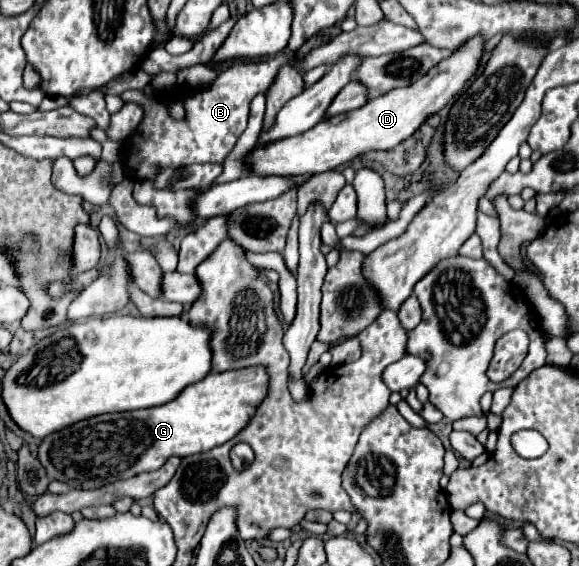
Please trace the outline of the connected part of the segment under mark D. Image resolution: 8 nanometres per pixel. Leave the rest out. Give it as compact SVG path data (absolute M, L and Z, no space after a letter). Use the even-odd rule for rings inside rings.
M473 38L463 44L451 58L437 64L429 70L421 82L415 82L405 88L391 90L389 94L377 96L369 100L365 106L351 110L347 114L337 114L329 120L321 120L317 126L309 128L305 134L297 134L293 138L285 138L285 142L273 142L273 146L265 146L265 150L257 150L257 146L249 152L253 154L253 174L261 176L281 176L281 174L315 174L335 170L351 162L353 158L369 152L369 150L389 150L409 138L427 116L439 112L453 96L457 96L465 82L471 80L477 72L477 64L481 60L483 40Z

